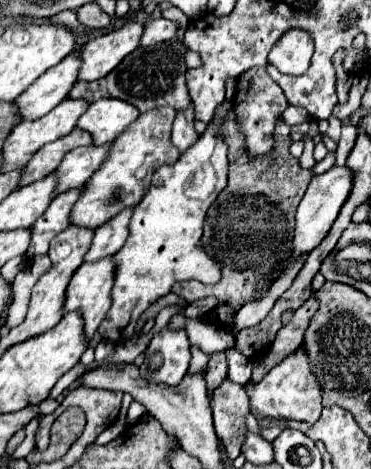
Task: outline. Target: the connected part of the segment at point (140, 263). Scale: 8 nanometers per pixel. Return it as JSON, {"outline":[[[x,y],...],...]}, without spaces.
{"outline":[[[224,100],[220,108],[216,108],[214,120],[206,126],[206,132],[198,142],[186,150],[176,164],[162,166],[154,172],[152,186],[136,206],[130,220],[130,236],[116,254],[116,282],[112,288],[114,302],[98,328],[102,340],[110,340],[114,344],[130,340],[144,310],[158,298],[170,294],[176,282],[196,278],[204,284],[216,284],[220,280],[220,266],[202,252],[200,238],[206,210],[226,186],[228,144],[218,130],[230,108],[232,102]]]}

